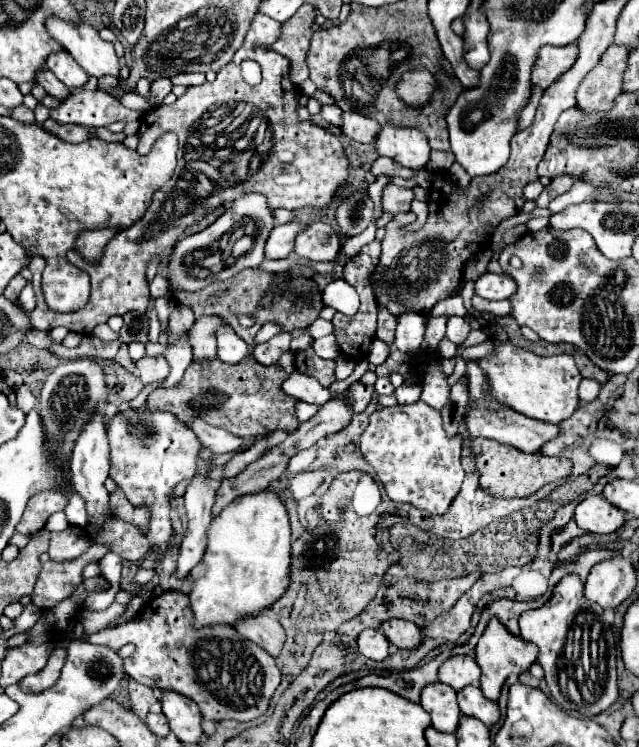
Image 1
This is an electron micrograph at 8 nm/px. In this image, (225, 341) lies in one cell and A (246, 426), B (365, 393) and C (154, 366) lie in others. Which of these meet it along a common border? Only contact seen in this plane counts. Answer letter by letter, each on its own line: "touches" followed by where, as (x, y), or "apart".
A: touches (231, 363)
B: apart
C: apart

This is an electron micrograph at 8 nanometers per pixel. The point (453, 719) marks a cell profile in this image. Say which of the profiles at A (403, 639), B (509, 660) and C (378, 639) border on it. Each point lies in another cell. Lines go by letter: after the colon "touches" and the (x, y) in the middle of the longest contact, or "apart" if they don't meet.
A: apart
B: apart
C: apart

